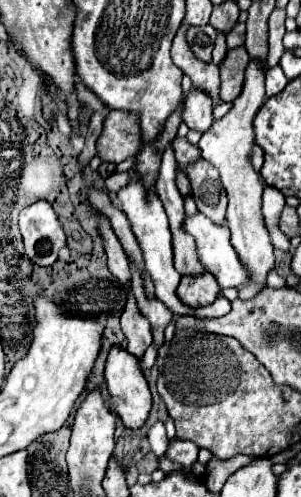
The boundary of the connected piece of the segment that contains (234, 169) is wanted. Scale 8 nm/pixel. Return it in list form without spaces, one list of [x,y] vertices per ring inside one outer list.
[[[249,61],[249,69],[245,75],[247,75],[245,89],[243,89],[241,97],[237,97],[237,101],[233,101],[233,109],[225,117],[213,121],[209,133],[201,135],[197,147],[201,149],[201,157],[211,161],[221,173],[221,183],[229,197],[227,223],[231,229],[231,243],[233,243],[235,251],[239,253],[241,261],[245,263],[245,267],[249,269],[251,281],[265,283],[267,271],[275,265],[275,259],[273,259],[273,245],[271,245],[271,239],[269,239],[269,233],[267,233],[267,227],[265,227],[263,215],[261,215],[263,183],[261,183],[259,173],[249,163],[249,153],[255,143],[253,119],[265,101],[265,73],[257,63]]]

